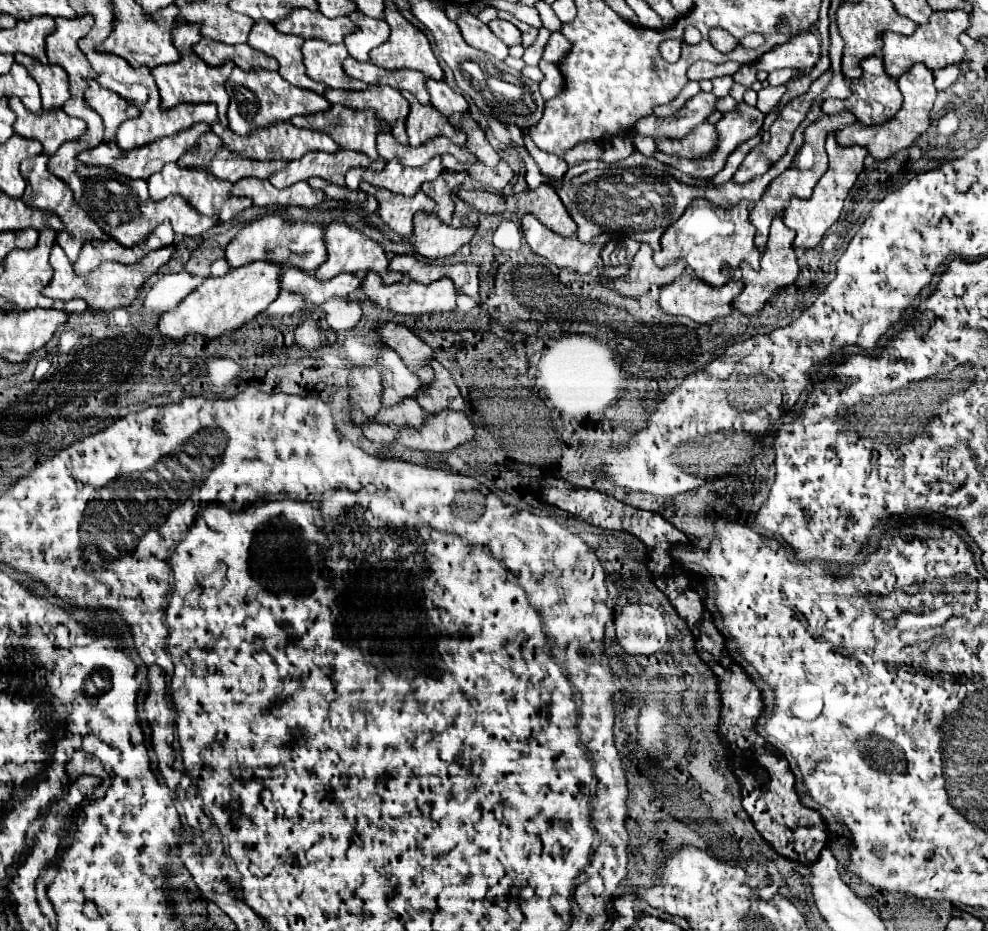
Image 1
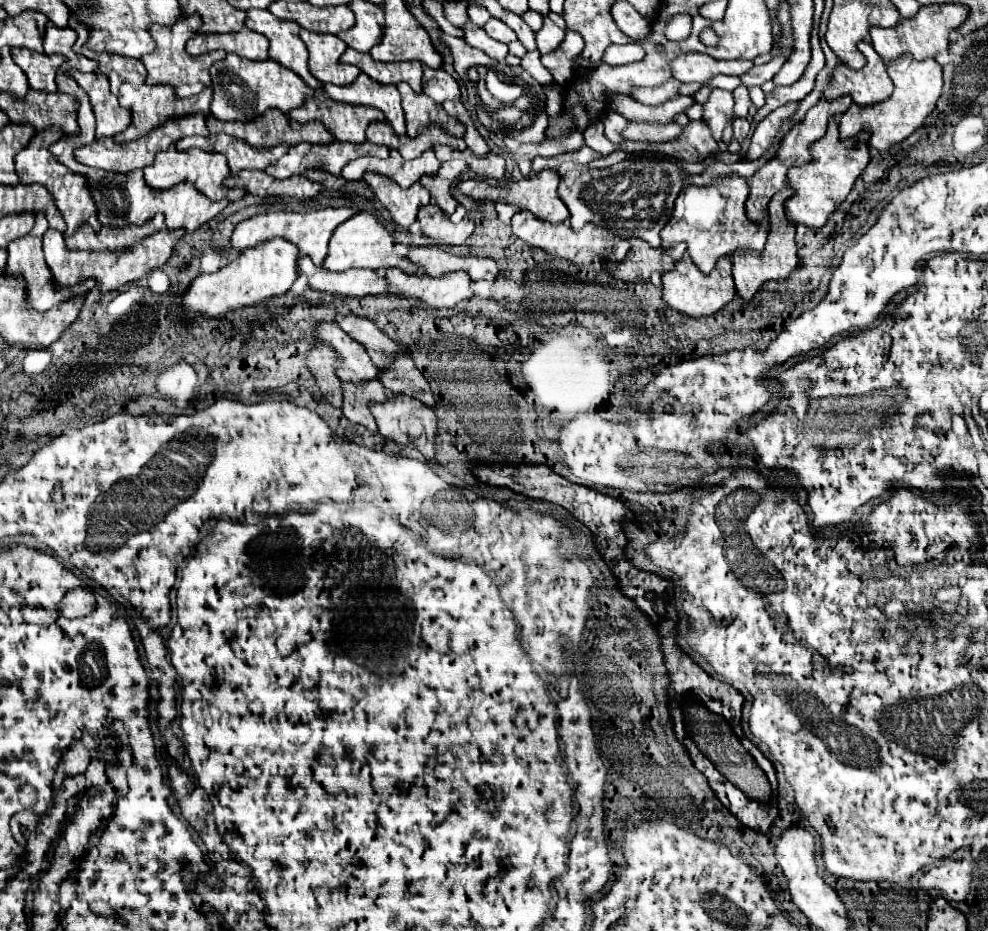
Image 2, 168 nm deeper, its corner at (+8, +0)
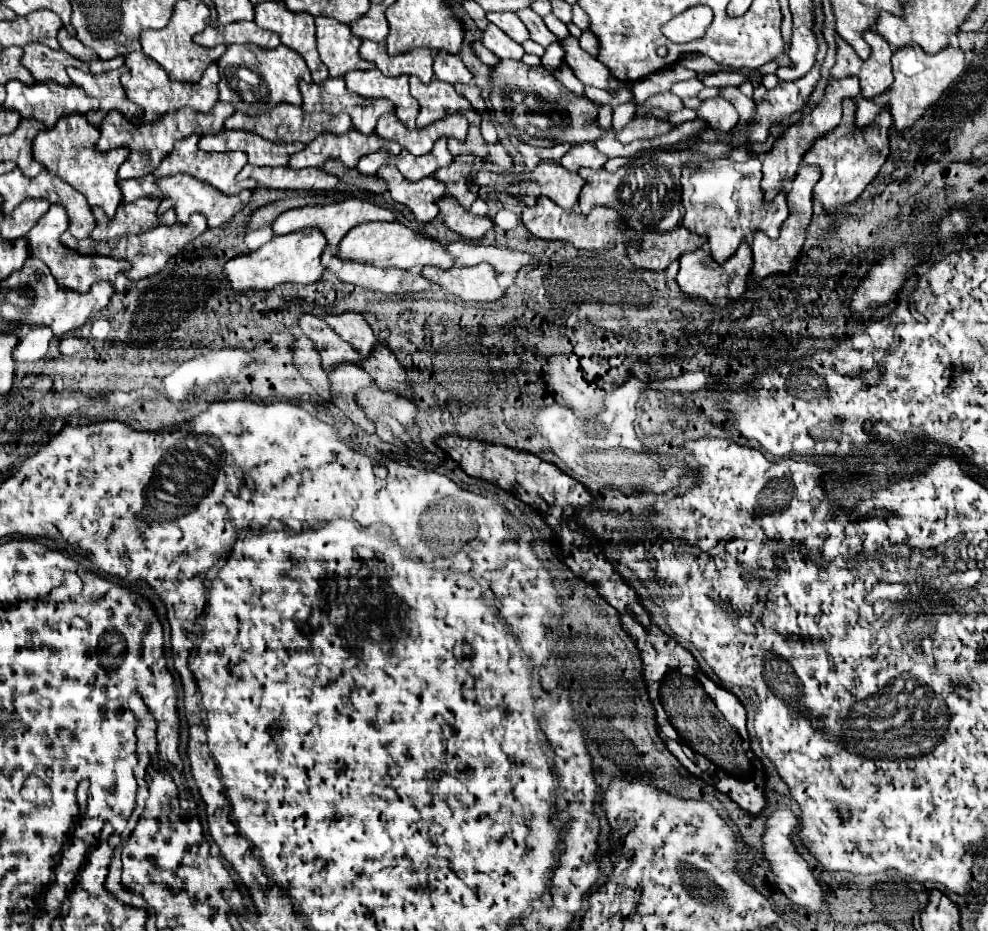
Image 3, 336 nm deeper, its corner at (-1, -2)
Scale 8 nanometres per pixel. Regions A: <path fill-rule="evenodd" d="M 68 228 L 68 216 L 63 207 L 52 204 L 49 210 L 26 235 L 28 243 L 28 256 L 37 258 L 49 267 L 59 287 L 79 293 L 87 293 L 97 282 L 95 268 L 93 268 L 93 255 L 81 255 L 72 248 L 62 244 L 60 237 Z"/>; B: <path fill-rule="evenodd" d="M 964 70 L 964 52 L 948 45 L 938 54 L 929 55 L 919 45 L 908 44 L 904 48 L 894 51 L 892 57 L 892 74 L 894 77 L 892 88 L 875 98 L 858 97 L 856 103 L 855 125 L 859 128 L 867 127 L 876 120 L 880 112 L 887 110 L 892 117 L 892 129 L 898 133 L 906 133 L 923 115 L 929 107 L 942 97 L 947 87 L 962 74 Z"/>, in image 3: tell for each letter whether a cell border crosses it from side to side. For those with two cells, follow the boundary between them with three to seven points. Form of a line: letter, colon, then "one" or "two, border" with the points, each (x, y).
A: one
B: one

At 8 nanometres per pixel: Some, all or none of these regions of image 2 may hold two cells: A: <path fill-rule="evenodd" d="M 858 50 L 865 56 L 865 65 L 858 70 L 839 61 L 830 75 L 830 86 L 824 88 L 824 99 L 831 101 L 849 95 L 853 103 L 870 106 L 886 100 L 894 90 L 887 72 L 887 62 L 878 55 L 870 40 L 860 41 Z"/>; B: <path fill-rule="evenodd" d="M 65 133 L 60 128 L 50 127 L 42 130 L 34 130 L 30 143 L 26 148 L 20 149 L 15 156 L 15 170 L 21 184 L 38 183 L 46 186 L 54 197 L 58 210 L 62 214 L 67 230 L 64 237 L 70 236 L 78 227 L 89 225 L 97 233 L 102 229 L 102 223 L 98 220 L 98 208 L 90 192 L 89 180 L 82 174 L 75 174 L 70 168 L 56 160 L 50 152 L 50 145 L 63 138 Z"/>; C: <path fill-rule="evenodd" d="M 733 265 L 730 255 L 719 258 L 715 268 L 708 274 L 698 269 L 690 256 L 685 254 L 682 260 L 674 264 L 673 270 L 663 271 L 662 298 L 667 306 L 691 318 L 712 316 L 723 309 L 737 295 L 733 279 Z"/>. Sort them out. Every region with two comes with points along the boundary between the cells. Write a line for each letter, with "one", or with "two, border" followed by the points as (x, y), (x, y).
A: one
B: one
C: one

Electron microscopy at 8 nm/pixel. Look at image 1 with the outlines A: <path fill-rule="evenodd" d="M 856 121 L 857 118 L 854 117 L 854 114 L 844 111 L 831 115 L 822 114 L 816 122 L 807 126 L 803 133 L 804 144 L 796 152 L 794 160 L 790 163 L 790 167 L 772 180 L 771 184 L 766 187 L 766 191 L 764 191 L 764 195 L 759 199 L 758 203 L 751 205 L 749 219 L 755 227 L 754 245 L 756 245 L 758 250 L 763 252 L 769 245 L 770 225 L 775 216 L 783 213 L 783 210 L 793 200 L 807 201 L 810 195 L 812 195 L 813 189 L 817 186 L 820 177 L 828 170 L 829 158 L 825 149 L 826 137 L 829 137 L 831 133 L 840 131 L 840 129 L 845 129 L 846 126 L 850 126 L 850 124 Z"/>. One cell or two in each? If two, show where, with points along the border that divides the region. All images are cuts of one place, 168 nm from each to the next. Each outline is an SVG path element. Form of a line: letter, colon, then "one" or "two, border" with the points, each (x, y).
A: one

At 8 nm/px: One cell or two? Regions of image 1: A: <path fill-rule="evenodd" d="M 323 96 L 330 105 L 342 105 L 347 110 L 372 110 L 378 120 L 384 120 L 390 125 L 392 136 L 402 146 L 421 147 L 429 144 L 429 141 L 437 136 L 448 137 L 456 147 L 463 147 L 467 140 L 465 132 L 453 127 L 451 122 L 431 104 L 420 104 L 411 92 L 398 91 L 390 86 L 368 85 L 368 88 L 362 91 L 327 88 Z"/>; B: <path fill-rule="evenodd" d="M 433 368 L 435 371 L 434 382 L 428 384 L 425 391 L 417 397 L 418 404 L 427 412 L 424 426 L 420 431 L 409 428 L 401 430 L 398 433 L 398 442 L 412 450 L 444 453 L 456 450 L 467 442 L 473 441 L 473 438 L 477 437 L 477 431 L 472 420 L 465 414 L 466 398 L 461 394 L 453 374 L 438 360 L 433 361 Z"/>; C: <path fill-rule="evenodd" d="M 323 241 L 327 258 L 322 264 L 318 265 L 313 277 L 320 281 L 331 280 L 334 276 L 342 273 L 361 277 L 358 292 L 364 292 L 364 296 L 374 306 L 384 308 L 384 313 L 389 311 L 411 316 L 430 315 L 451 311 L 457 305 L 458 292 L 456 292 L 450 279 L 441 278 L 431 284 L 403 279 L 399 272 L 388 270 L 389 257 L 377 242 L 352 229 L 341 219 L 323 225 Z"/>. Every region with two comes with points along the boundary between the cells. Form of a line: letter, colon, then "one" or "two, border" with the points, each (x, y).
A: two, border (401, 91), (401, 95), (408, 103), (404, 129), (409, 144)
B: two, border (464, 411), (449, 408), (439, 413), (427, 414)
C: two, border (361, 277), (368, 271), (373, 271), (386, 284), (402, 279)

